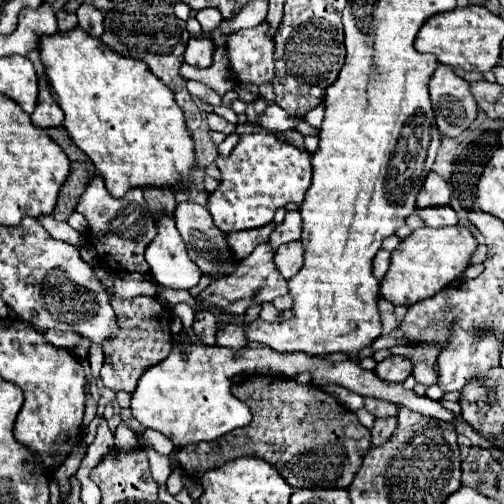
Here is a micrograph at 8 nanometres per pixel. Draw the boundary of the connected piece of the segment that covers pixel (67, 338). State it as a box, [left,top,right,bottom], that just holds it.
[44,330,80,350]

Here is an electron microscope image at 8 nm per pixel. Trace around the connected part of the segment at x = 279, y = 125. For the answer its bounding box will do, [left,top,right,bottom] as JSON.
[258,106,304,132]

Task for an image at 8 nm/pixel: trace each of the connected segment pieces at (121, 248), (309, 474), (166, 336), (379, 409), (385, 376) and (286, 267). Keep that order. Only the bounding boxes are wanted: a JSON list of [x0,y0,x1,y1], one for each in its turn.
[[76,176,156,272],[178,376,370,488],[100,296,172,392],[366,398,396,418],[374,356,412,384],[276,240,304,280]]

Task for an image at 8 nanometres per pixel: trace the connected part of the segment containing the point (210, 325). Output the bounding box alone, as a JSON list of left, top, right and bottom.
[192,312,216,346]

